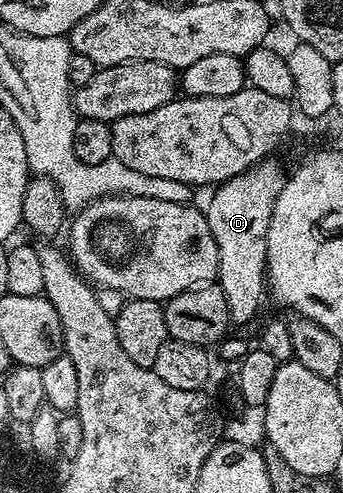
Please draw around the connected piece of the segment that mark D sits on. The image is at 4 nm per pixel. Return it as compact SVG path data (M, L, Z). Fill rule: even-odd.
M268 156L256 166L250 166L245 172L233 176L228 182L220 182L214 187L211 203L205 206L209 232L213 232L213 240L217 240L217 256L219 257L219 276L217 285L225 292L225 304L229 304L229 316L236 327L243 326L255 318L255 313L263 306L263 294L268 293L267 285L267 237L269 236L269 220L273 216L273 204L281 192L285 181L285 170L278 162L278 157Z

